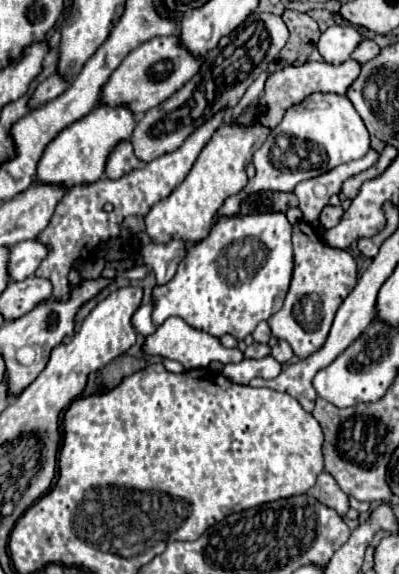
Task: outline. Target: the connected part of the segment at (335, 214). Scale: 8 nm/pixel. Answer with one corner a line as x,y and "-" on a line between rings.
325,206
323,212
321,212
321,216
319,216
319,222
321,222
325,228
333,228
333,226
339,224
341,216
343,216
343,208
341,208
341,206
337,206
337,208
335,208
335,206

